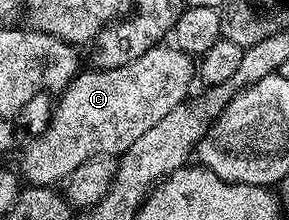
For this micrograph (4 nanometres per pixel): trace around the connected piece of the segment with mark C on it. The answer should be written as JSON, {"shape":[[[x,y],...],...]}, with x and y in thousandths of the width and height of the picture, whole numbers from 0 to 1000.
{"shape":[[[564,209],[522,214],[429,305],[277,318],[246,391],[201,436],[204,473],[163,582],[83,677],[62,759],[76,809],[125,850],[215,836],[294,732],[422,705],[571,514],[623,482],[661,355],[678,355],[682,305],[664,255],[626,223]]]}

